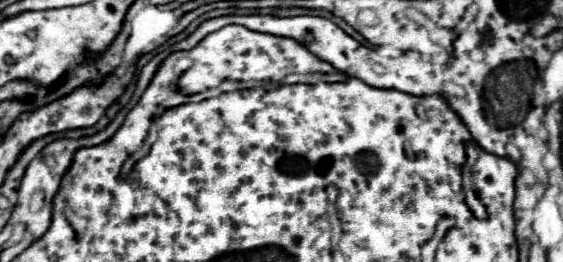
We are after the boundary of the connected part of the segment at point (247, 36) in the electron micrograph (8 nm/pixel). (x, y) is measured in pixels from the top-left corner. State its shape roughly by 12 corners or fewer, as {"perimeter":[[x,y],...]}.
{"perimeter":[[242,25],[206,35],[172,87],[332,73],[302,43]]}

